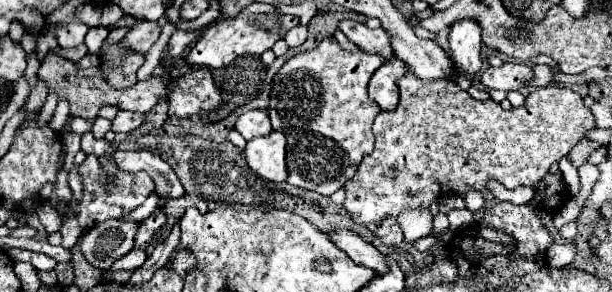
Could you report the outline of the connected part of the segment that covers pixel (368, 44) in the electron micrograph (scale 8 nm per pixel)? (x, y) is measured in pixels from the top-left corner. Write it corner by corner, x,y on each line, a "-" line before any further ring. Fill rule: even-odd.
343,20
339,22
339,28
345,32
345,36
355,42
357,46
361,46
363,50
369,48
371,52
379,52
381,56
385,56
387,60
393,58
393,50
389,44
389,36
385,34
383,28
371,30
365,24
357,22
357,20

